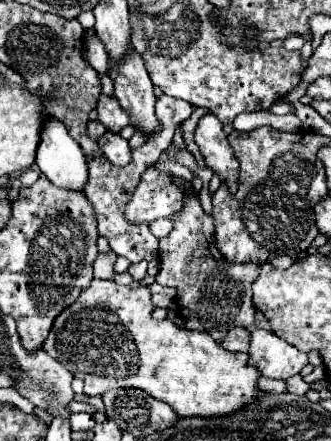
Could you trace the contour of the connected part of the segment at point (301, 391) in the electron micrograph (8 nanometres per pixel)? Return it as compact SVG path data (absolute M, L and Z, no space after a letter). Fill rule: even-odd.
M294 376L294 378L290 378L290 380L286 380L286 384L290 384L290 392L294 392L294 394L298 394L298 396L304 396L308 390L312 390L312 386L310 384L306 384L304 380L302 380L302 376Z

